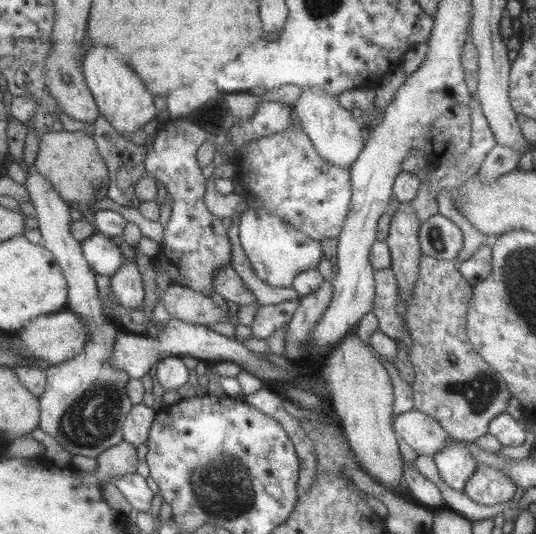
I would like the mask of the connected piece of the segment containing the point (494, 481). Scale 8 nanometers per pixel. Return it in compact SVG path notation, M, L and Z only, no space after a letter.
M478 463L472 475L464 481L462 493L478 504L496 505L511 500L516 486L501 471Z

